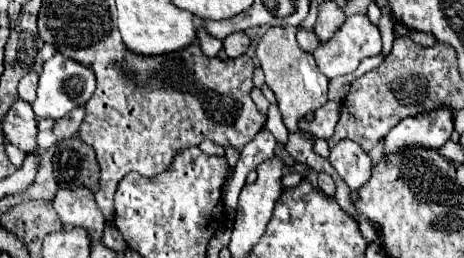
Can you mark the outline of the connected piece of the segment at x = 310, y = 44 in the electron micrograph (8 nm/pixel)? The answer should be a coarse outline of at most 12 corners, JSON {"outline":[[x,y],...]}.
{"outline":[[298,28],[300,48],[311,54],[320,44],[314,30]]}

